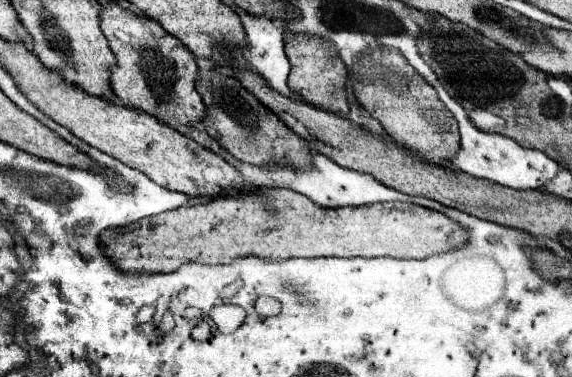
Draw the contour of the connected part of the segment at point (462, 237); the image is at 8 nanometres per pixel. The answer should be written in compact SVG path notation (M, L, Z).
M269 188L269 190L261 190L261 194L215 198L193 208L181 206L177 210L169 210L137 220L135 224L127 224L121 228L107 228L101 232L99 242L103 244L103 252L111 260L111 264L125 274L159 274L159 272L167 274L167 272L175 272L185 262L229 264L245 256L259 256L265 260L315 258L315 256L429 258L465 246L467 230L459 222L447 218L445 214L411 202L381 202L381 204L365 204L365 206L325 208L293 190Z

